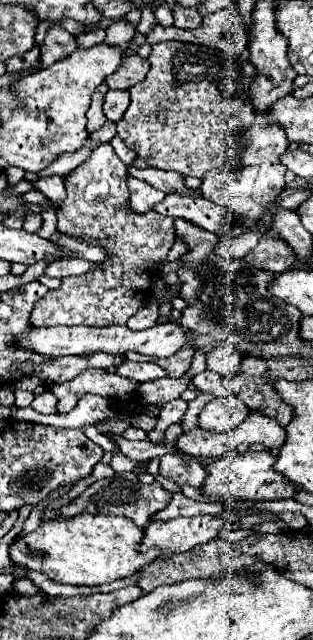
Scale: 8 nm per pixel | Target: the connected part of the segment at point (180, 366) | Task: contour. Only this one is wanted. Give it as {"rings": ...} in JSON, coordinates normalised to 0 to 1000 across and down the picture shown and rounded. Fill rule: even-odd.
{"rings":[[[588,541],[588,547],[575,547],[575,553],[556,553],[537,559],[489,559],[428,550],[406,550],[399,555],[412,555],[412,561],[435,564],[498,566],[505,572],[518,572],[537,581],[543,591],[569,591],[607,575],[620,547],[601,547],[601,541]]]}

